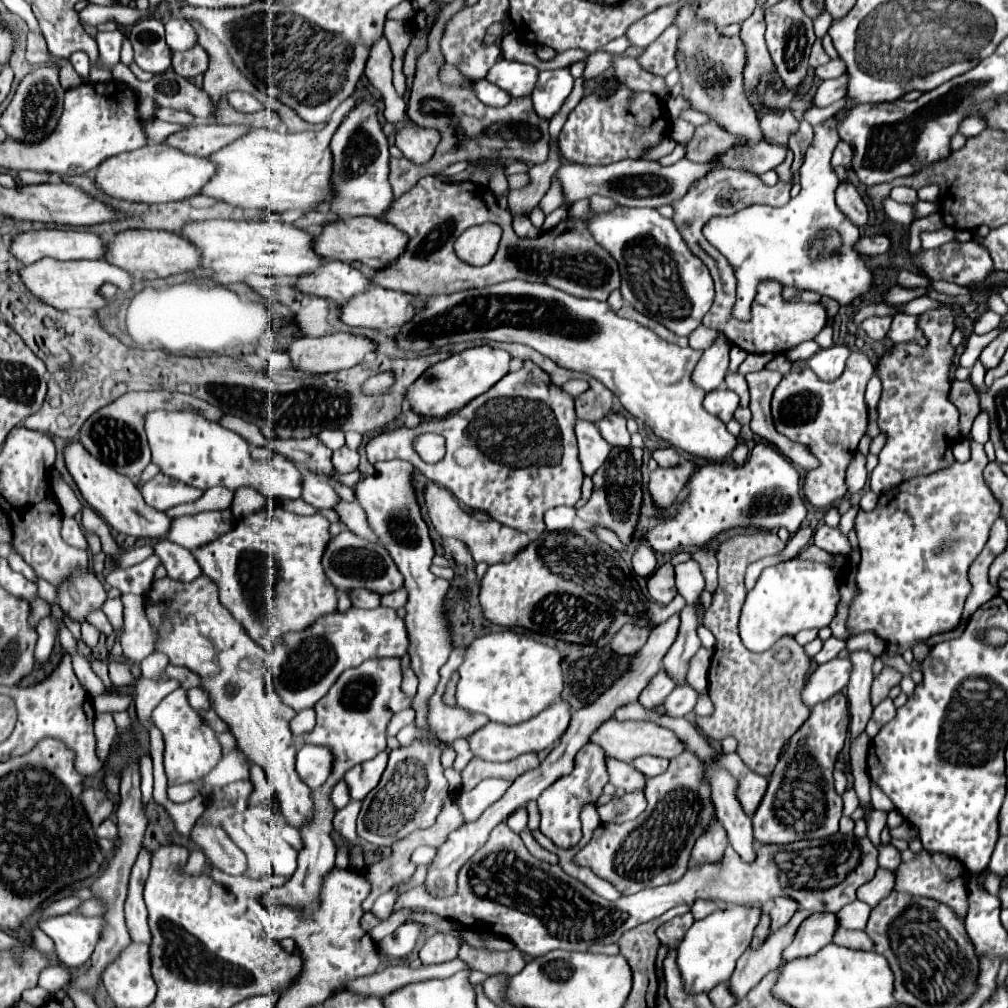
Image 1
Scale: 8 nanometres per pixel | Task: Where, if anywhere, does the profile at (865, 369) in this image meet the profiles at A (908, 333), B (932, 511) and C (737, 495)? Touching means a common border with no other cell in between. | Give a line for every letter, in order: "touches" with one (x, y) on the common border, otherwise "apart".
A: apart
B: apart
C: touches (802, 494)

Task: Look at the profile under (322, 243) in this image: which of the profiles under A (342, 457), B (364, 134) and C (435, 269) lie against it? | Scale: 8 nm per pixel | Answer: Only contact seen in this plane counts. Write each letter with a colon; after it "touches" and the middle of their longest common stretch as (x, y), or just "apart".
A: apart
B: touches (359, 215)
C: touches (405, 247)

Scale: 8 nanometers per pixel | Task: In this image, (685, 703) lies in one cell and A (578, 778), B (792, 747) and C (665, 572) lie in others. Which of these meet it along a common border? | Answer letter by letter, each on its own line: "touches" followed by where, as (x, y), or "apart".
A: apart
B: apart
C: apart

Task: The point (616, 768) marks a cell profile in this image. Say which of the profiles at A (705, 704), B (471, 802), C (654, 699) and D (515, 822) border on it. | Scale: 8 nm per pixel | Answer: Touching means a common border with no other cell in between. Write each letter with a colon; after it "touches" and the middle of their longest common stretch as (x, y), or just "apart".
A: apart
B: apart
C: apart
D: apart

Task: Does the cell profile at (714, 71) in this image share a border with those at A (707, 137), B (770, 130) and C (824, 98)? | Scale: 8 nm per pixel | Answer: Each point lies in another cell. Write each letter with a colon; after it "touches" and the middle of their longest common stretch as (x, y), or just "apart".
A: touches (729, 131)
B: touches (759, 127)
C: apart

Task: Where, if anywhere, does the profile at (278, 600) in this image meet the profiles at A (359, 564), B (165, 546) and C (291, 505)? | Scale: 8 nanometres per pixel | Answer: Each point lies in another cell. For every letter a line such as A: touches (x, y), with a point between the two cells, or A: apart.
A: touches (324, 568)
B: touches (195, 561)
C: touches (297, 513)

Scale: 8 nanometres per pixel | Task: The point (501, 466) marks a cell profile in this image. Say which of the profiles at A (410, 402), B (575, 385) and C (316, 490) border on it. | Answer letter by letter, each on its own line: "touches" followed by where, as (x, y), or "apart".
A: touches (467, 403)
B: touches (566, 392)
C: apart

